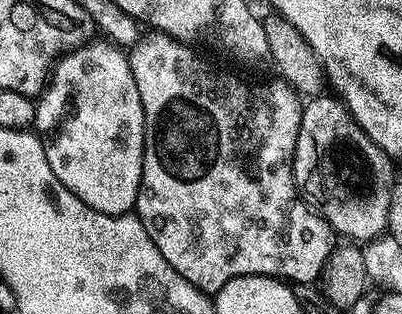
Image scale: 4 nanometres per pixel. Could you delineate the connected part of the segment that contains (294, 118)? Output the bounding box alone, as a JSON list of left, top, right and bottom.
[130,33,334,293]

